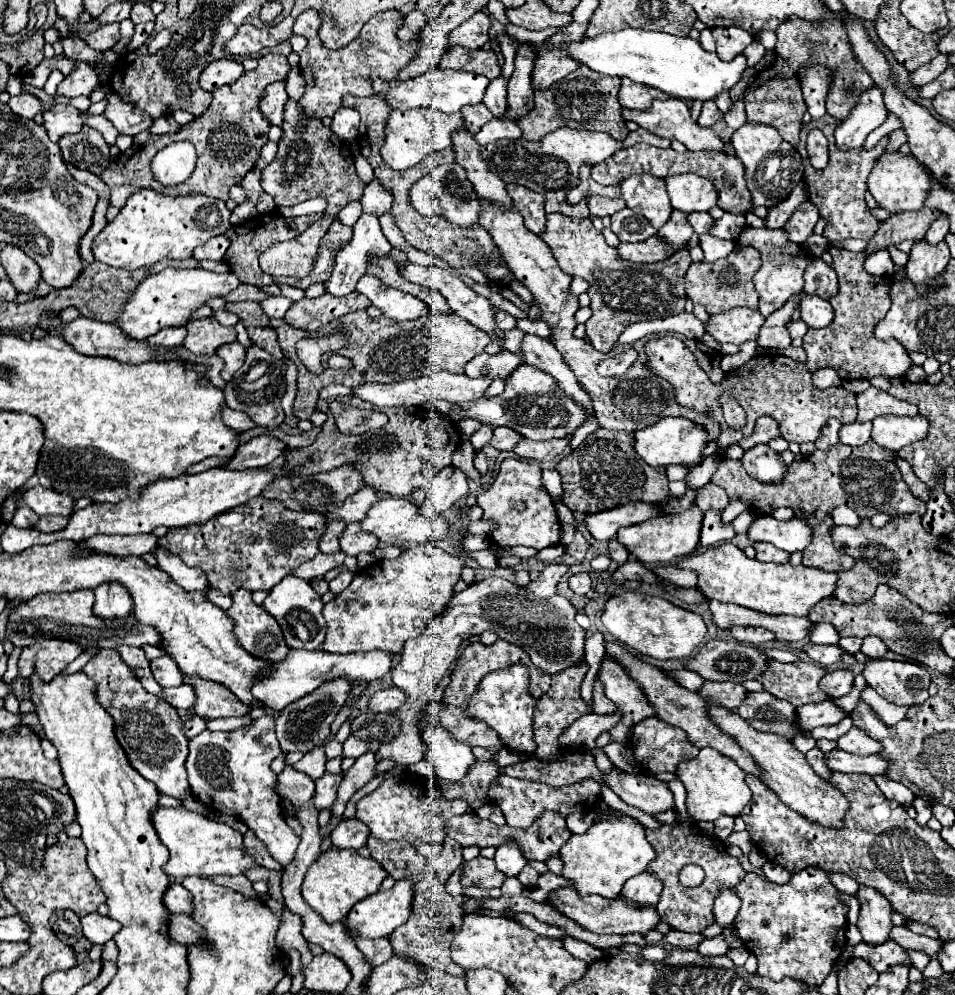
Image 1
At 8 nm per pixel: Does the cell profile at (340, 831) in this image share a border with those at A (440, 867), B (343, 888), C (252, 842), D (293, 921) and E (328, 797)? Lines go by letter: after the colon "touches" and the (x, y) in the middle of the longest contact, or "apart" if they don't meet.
A: apart
B: touches (345, 848)
C: apart
D: apart
E: apart

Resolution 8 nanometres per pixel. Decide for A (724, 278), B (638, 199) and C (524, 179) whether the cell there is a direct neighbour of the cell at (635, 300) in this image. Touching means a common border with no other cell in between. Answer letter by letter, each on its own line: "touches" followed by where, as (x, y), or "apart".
A: touches (684, 280)
B: apart
C: touches (560, 213)

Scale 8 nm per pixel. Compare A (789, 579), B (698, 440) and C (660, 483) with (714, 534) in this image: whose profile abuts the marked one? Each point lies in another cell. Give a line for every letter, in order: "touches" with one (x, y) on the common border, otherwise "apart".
A: touches (719, 542)
B: apart
C: apart

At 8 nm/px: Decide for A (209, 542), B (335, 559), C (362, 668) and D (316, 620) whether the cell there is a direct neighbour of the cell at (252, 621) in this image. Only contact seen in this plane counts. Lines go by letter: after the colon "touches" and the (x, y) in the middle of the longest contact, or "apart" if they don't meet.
A: touches (244, 588)
B: apart
C: touches (283, 659)
D: touches (279, 626)

